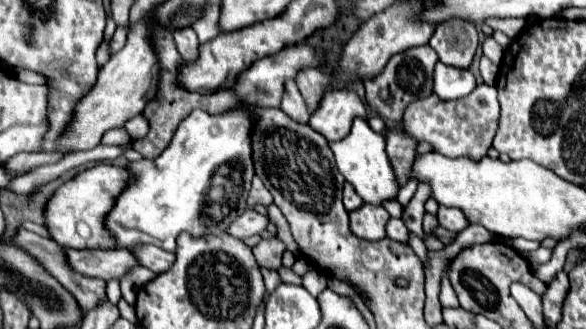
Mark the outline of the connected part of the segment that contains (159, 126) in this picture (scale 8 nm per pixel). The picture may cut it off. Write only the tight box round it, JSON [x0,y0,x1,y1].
[131,27,237,159]

